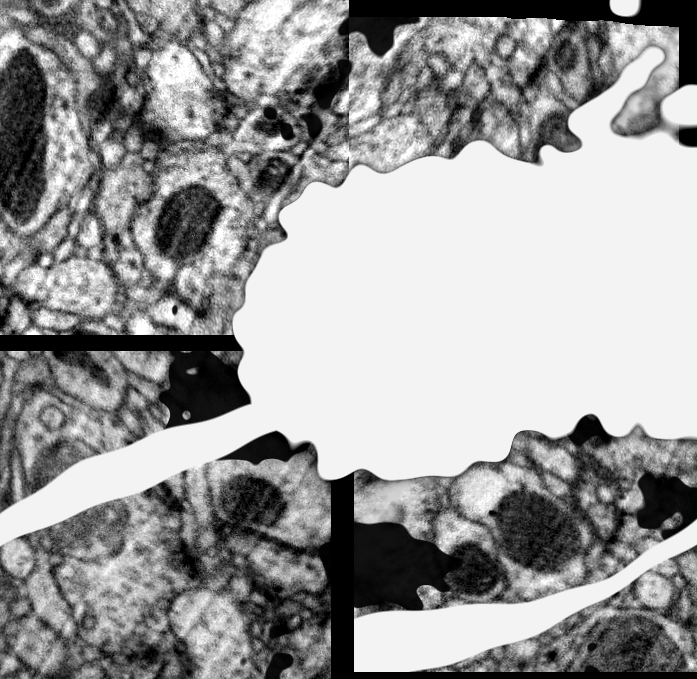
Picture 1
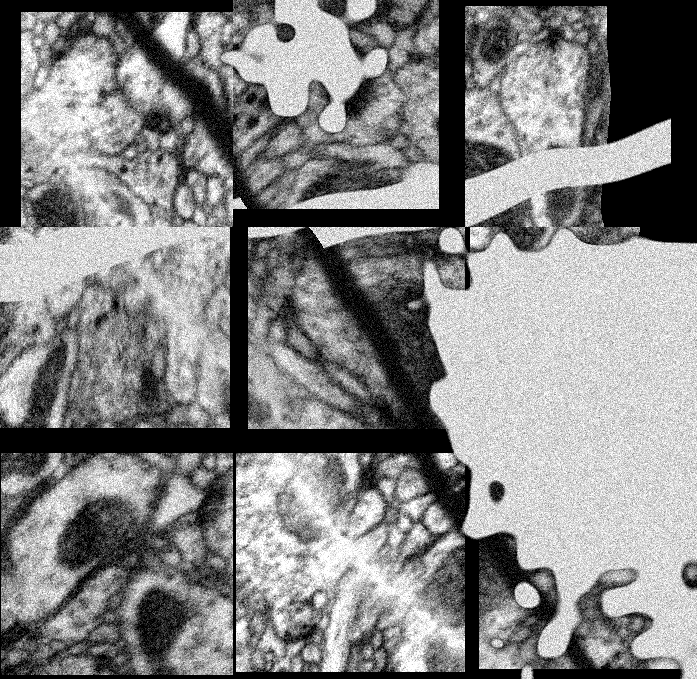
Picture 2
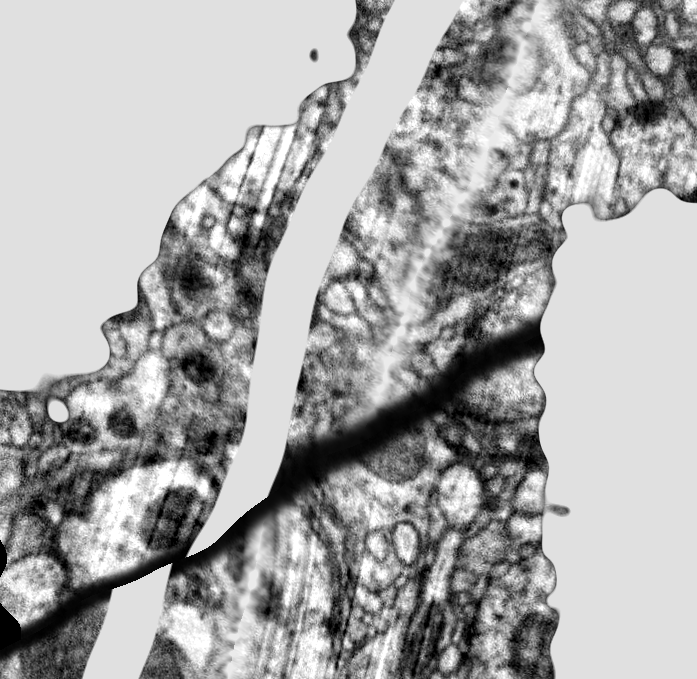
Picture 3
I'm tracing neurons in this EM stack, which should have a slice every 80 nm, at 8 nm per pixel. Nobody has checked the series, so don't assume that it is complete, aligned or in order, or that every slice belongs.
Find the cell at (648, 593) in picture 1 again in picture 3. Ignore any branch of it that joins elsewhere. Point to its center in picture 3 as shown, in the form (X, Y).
(535, 496)

